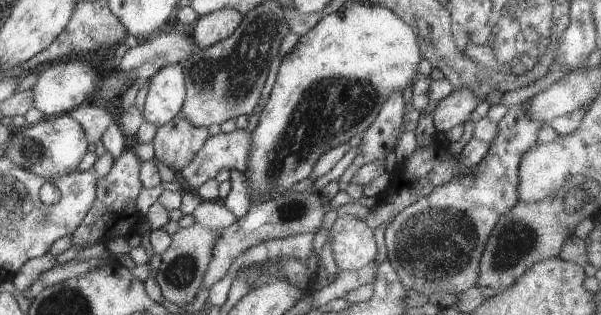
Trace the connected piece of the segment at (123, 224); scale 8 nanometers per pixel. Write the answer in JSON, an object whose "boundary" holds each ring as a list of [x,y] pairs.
{"boundary":[[[125,149],[123,154],[113,161],[110,172],[104,177],[98,177],[97,199],[85,219],[80,222],[77,230],[73,233],[71,245],[80,247],[80,249],[90,247],[94,243],[107,245],[111,239],[116,239],[116,237],[128,238],[128,236],[136,233],[132,223],[137,214],[137,210],[135,210],[136,199],[143,187],[141,163],[141,158],[133,149]]]}

